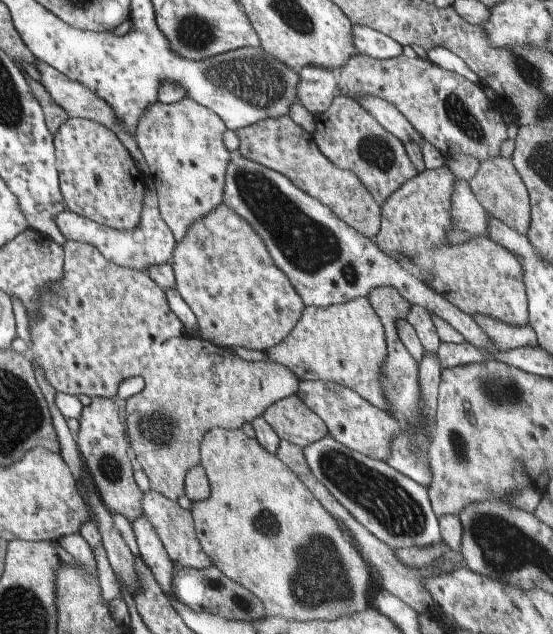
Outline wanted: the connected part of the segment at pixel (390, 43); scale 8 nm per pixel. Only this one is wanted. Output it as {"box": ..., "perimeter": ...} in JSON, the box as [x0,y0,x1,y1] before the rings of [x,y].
{"box":[350,26,402,60],"perimeter":[[[352,26],[350,40],[359,55],[366,55],[378,60],[390,60],[390,58],[402,55],[400,44],[367,26]]]}

